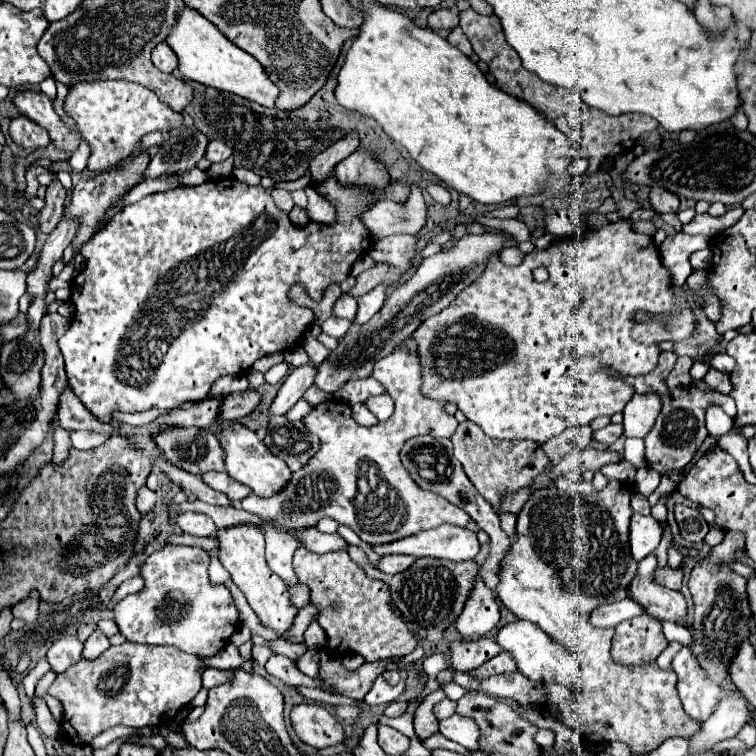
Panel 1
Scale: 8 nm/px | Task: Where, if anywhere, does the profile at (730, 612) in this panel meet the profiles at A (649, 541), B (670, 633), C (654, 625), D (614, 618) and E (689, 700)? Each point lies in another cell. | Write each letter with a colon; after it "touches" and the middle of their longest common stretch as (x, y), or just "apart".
A: apart
B: touches (692, 636)
C: apart
D: apart
E: touches (702, 666)

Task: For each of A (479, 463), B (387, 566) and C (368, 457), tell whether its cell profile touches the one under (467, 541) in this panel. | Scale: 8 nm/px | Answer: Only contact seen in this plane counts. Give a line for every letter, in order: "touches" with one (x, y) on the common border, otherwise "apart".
A: apart
B: touches (400, 553)
C: touches (420, 531)

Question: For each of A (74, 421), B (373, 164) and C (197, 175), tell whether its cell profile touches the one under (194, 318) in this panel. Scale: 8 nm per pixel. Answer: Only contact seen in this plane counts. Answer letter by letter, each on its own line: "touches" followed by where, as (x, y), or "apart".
A: touches (86, 408)
B: touches (357, 184)
C: touches (196, 184)

